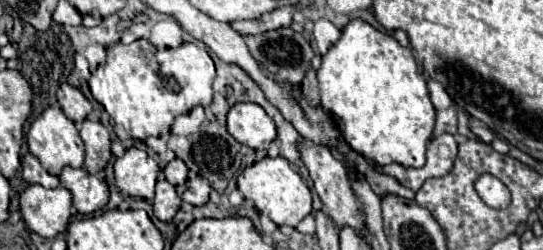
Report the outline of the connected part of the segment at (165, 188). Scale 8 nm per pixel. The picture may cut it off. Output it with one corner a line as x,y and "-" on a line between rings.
160,174
156,182
156,196
154,196
154,216
162,222
170,222
180,208
180,198
176,188

